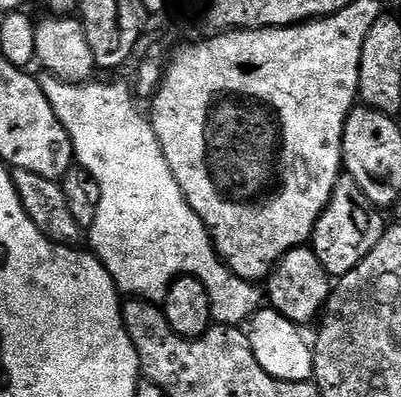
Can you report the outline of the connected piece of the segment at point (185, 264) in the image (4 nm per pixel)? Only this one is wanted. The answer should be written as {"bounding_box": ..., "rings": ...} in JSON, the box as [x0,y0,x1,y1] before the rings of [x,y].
{"bounding_box":[38,71,261,326],"rings":[[[45,71],[39,74],[38,80],[46,99],[50,99],[50,107],[54,107],[54,115],[58,115],[62,127],[66,127],[66,135],[70,135],[75,164],[90,171],[98,183],[98,215],[94,215],[90,230],[90,249],[106,267],[121,294],[132,299],[160,303],[168,293],[168,286],[177,277],[196,277],[202,287],[206,287],[206,295],[210,295],[213,322],[217,325],[243,326],[261,308],[261,290],[259,293],[256,290],[259,288],[253,282],[243,281],[230,272],[216,254],[207,227],[202,219],[198,219],[190,203],[186,203],[186,195],[182,195],[182,187],[178,187],[178,179],[174,179],[174,171],[170,171],[170,163],[166,163],[166,155],[162,155],[162,147],[158,143],[158,135],[154,135],[151,120],[136,110],[133,90],[124,85],[64,82]]]}

